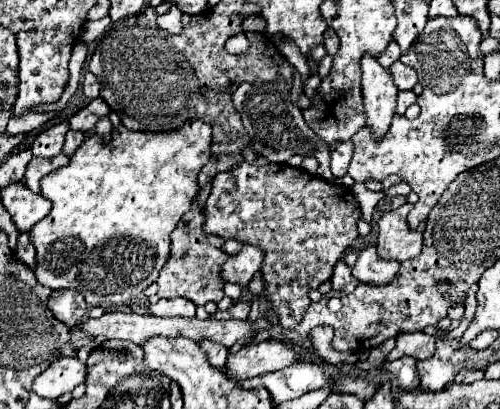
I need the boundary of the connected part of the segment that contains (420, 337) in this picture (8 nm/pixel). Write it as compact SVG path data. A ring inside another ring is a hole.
M399 332L395 338L395 348L389 352L387 360L397 360L403 356L413 356L417 360L431 358L435 352L435 338L425 332Z

